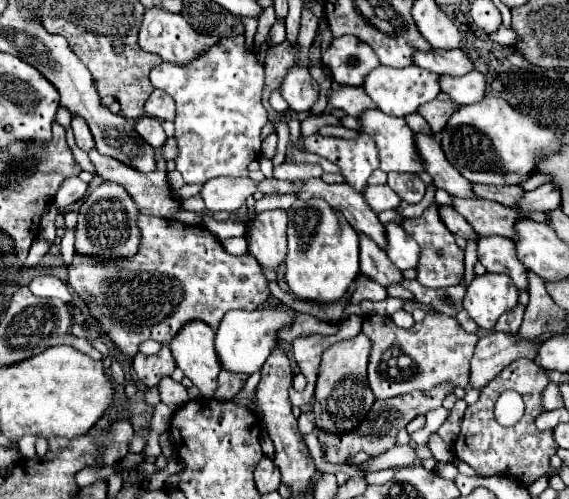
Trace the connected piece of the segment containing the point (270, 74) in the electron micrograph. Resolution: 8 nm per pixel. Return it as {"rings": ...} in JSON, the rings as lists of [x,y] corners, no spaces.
{"rings":[[[284,41],[282,45],[270,47],[268,55],[266,55],[266,83],[264,83],[264,93],[262,93],[262,103],[266,109],[270,109],[268,105],[268,97],[270,97],[270,87],[280,87],[282,79],[288,75],[288,69],[294,65],[294,57],[296,57],[296,49],[290,45],[290,41]]]}

